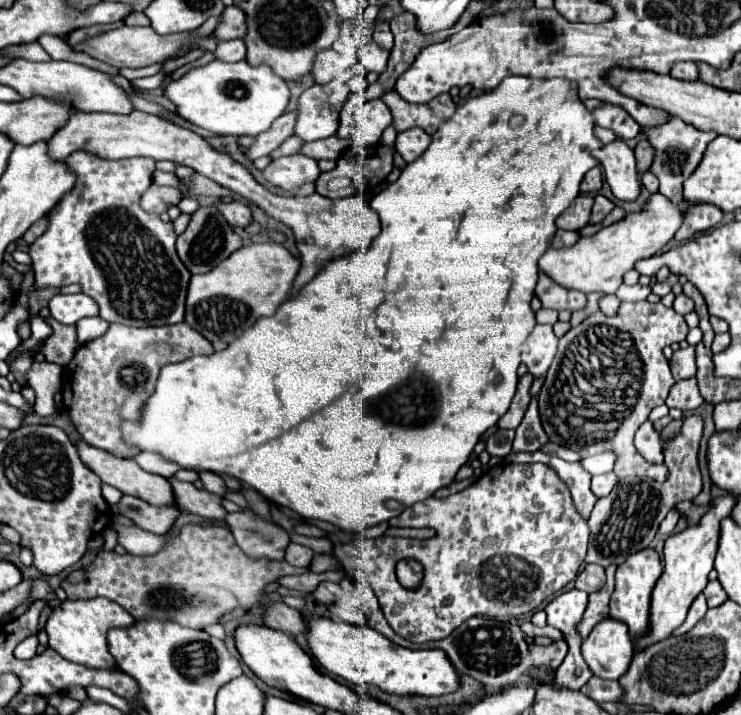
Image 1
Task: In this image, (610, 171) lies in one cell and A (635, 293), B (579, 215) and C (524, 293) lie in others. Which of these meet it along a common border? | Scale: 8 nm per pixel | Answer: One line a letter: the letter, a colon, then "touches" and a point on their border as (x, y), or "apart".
A: apart
B: apart
C: touches (593, 155)

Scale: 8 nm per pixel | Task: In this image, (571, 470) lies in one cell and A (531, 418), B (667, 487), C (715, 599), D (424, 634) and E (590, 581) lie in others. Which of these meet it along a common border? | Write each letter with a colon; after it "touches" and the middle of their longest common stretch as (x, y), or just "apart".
A: touches (524, 452)
B: touches (593, 508)
C: apart
D: touches (558, 476)
E: apart

